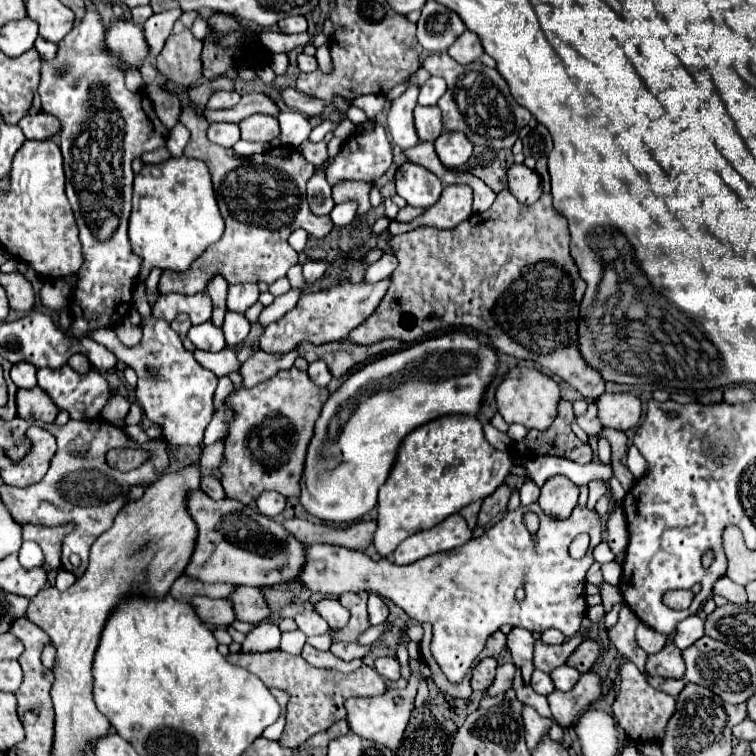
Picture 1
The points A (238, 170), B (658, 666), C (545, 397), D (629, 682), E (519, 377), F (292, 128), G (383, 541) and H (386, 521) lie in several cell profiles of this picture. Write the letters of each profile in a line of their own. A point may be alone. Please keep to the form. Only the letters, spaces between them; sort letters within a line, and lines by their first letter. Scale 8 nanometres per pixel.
A
B
C E
D
F
G H

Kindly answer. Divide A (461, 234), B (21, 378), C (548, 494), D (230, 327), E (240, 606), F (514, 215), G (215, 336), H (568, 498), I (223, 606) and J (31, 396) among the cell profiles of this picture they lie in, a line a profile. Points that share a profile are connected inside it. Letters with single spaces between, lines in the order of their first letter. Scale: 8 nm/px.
A F
B
C H
D
E
G
I
J

